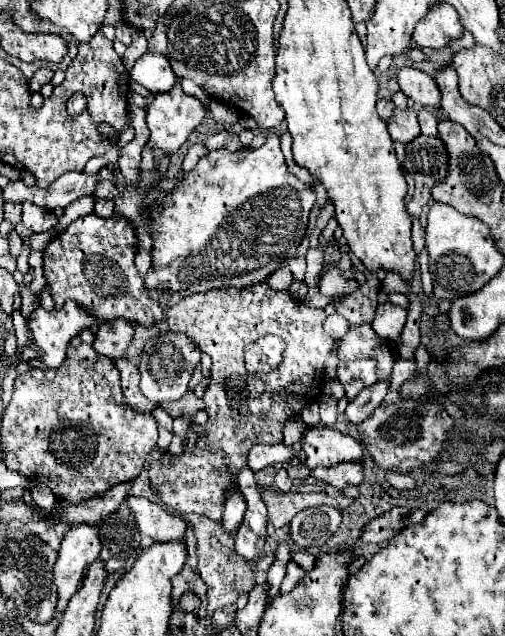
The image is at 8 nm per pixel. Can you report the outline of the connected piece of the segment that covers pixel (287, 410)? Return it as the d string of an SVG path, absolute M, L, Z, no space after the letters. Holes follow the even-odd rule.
M266 282L252 284L248 288L212 288L208 292L192 294L178 304L170 306L166 310L166 322L168 328L186 332L198 348L212 358L212 382L204 394L208 422L204 426L190 424L184 450L178 456L172 456L164 452L158 460L150 462L148 476L150 486L158 492L160 502L176 512L194 512L200 516L206 516L210 520L220 522L222 512L226 506L226 496L232 486L236 486L236 478L242 468L248 466L248 452L256 444L278 444L282 442L282 428L286 418L292 418L302 412L308 398L316 398L322 392L322 380L324 380L324 360L330 356L330 348L334 340L324 332L322 324L326 320L324 310L306 308L300 302L292 300L288 292L276 292L270 286L264 286ZM264 334L276 334L286 340L284 358L278 364L276 370L268 374L250 374L244 368L244 346L252 344L256 338Z

